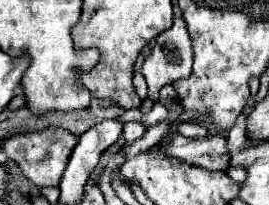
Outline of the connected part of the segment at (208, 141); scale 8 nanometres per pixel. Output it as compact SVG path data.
M174 133L174 135L168 135L168 139L158 141L152 149L148 149L148 153L176 157L204 169L226 171L226 165L228 165L224 135L214 135L214 137L206 135L204 139L186 139L180 133Z

